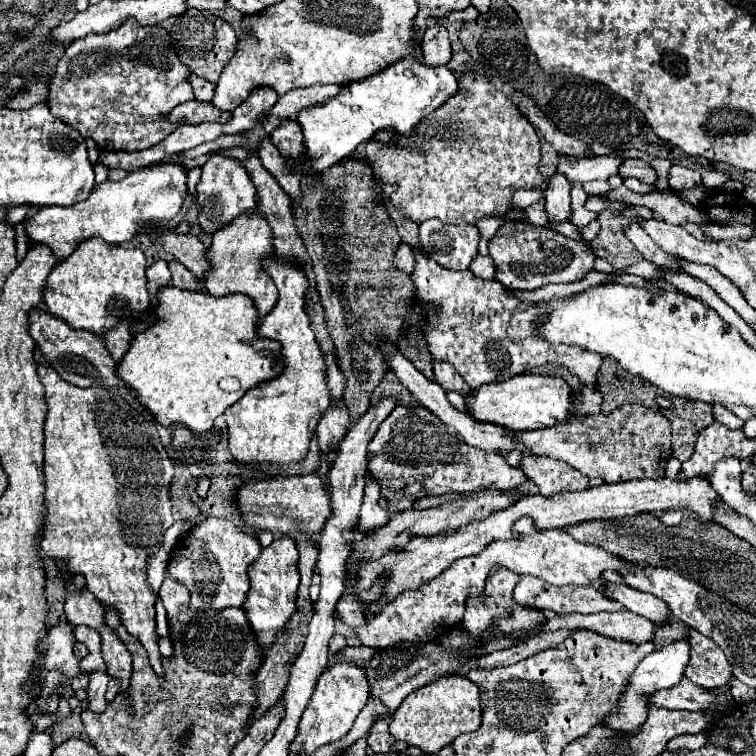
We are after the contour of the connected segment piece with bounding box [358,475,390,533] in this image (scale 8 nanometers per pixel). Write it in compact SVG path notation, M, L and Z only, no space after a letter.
M366 475L366 489L364 489L364 501L360 511L360 523L358 523L360 533L370 533L374 529L384 527L390 521L390 513L378 505L376 493L380 493L380 485Z

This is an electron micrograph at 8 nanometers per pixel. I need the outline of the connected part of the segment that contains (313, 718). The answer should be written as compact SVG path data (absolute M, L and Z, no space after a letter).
M354 663L328 665L322 671L320 681L316 683L316 691L312 693L312 701L308 703L308 707L302 715L298 735L294 741L304 745L304 753L314 753L318 747L338 741L352 729L354 719L366 705L368 697L370 697L370 685L360 667L356 667Z

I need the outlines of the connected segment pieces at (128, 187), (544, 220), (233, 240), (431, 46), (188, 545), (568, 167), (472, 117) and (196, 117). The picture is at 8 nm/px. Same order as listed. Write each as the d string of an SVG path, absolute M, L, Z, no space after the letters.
M160 163L128 173L122 181L104 181L92 189L92 195L86 201L80 201L72 207L42 207L32 219L24 221L26 237L30 245L52 247L56 261L64 261L74 247L92 237L100 235L108 243L130 241L138 235L140 221L170 221L178 215L186 197L186 171L182 165Z
M542 201L526 207L524 215L526 215L526 221L532 223L532 225L548 225L548 215L544 211L544 203Z
M254 211L254 213L236 217L228 227L224 227L212 235L212 245L206 251L206 259L210 263L210 269L204 277L206 291L214 297L224 297L224 295L232 295L232 293L248 295L254 301L260 319L264 319L272 311L272 307L276 305L276 299L278 299L276 285L266 275L266 271L260 267L262 255L270 255L272 251L274 251L272 229L268 227L268 223L262 215L258 215Z
M428 19L428 27L422 39L422 51L424 51L426 65L438 67L450 61L452 49L450 49L450 39L448 39L448 29L438 19Z
M204 519L188 535L176 543L168 573L190 589L190 607L194 613L216 613L226 607L242 607L248 583L248 565L254 563L262 547L254 535L238 533L238 527L228 519Z
M620 153L590 157L590 159L570 159L560 161L558 171L568 177L570 183L586 183L586 181L608 181L610 175L616 175L624 157Z
M464 71L460 75L460 91L456 91L456 95L452 95L452 99L448 99L448 103L444 103L444 107L436 109L428 119L424 119L424 123L420 123L420 127L416 127L416 131L412 131L412 135L396 135L394 131L394 137L396 137L396 143L392 145L386 145L386 143L380 143L380 141L368 141L366 143L366 157L370 159L370 167L374 171L374 179L382 185L390 183L394 187L392 195L390 195L390 203L402 211L406 211L406 215L414 221L414 223L422 223L426 219L440 219L444 223L472 223L476 225L482 217L486 215L504 215L508 209L510 209L510 197L514 191L518 189L532 189L534 185L542 183L542 175L538 171L538 161L540 161L540 139L538 139L538 133L536 129L528 123L528 119L524 119L518 109L514 107L514 103L496 87L492 87L490 79L486 75L480 75L478 71Z
M186 101L178 107L174 107L168 113L168 123L180 123L180 121L188 121L190 125L200 125L206 121L212 123L226 123L228 119L232 119L232 115L228 111L220 111L216 107L212 107L212 103L202 103L202 101Z

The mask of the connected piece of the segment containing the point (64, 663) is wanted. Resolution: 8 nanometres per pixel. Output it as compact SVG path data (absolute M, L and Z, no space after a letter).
M58 623L38 645L44 669L59 670L66 680L82 673L80 659L74 655L74 635L70 623Z

